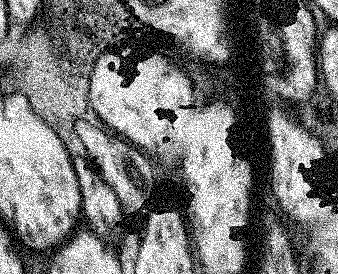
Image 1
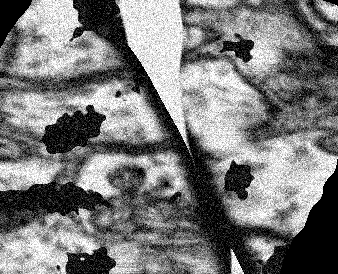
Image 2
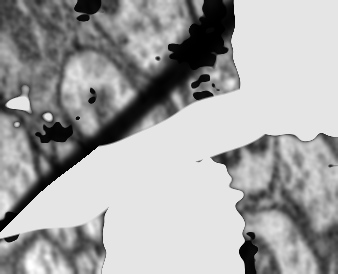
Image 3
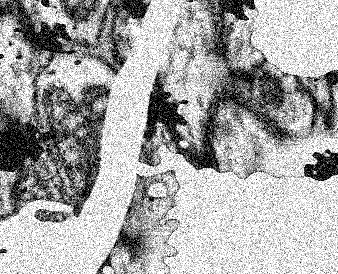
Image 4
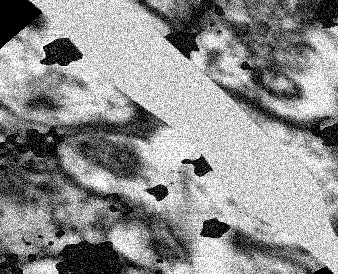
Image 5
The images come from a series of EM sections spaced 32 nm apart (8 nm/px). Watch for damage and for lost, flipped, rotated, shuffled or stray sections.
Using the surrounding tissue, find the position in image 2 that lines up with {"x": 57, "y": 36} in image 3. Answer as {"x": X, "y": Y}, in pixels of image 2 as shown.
{"x": 283, "y": 96}

